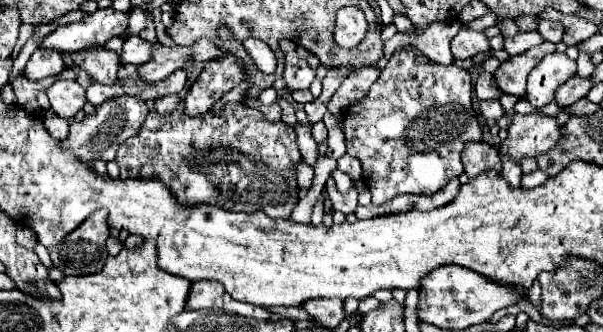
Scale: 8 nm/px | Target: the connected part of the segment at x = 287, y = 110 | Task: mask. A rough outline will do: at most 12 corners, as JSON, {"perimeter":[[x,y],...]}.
{"perimeter":[[277,96],[277,102],[283,108],[281,120],[295,126],[293,102]]}

